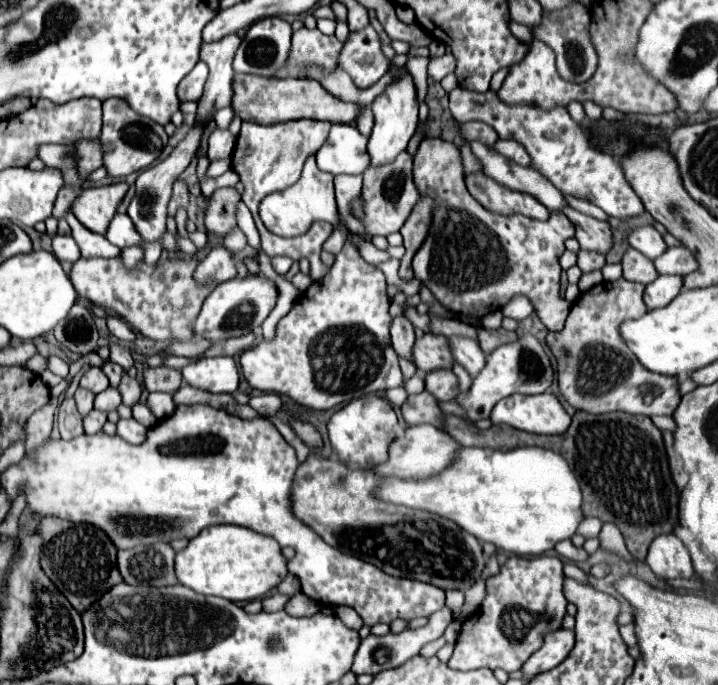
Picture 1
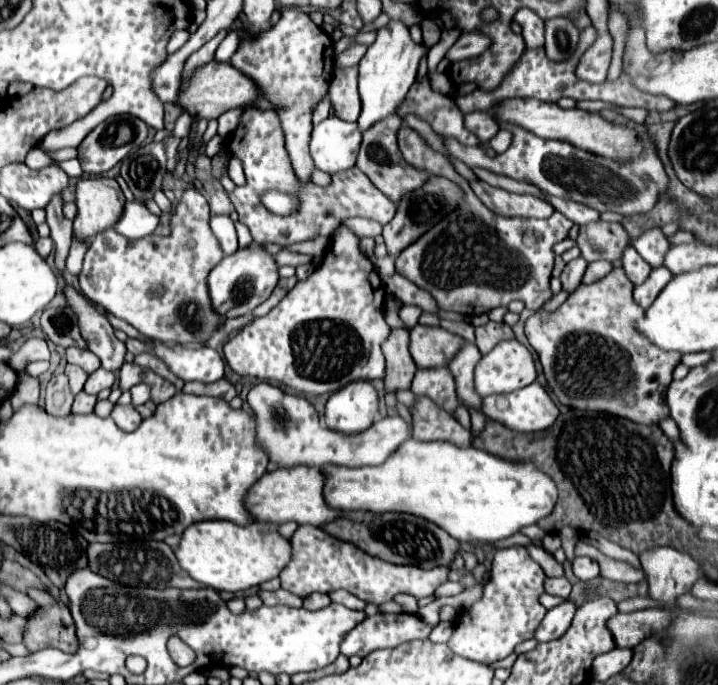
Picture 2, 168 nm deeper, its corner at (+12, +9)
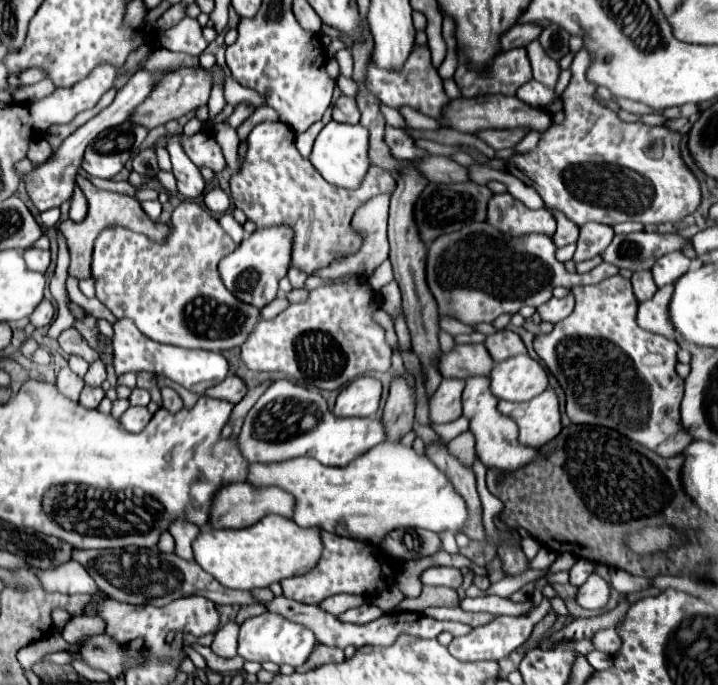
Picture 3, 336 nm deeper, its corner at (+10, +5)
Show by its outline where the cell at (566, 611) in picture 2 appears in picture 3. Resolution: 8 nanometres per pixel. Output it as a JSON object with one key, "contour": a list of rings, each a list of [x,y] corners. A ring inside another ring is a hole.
{"contour":[[[596,573],[588,577],[588,581],[578,589],[578,603],[584,605],[586,609],[598,609],[608,603],[608,593],[610,585]]]}

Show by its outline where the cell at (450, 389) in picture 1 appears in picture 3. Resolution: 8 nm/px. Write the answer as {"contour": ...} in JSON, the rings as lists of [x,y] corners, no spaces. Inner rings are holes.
{"contour":[[[444,379],[430,399],[430,419],[432,423],[450,423],[462,415],[462,391],[466,381]]]}

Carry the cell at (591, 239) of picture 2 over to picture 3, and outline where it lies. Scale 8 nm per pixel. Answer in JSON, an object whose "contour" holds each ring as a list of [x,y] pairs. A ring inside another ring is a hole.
{"contour":[[[628,233],[616,235],[610,247],[602,253],[604,261],[630,271],[652,269],[656,259],[668,255],[670,251],[682,251],[690,245],[690,239],[684,239],[678,233]]]}

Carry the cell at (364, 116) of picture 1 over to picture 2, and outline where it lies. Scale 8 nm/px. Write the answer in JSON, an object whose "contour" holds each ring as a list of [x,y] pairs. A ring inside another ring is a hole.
{"contour":[[[348,67],[348,69],[336,69],[334,79],[330,83],[330,99],[334,115],[344,121],[356,121],[361,112],[356,79],[358,79],[356,67]]]}

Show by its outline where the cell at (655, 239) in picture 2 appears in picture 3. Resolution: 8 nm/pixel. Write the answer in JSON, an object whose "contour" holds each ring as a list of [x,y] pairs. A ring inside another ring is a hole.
{"contour":[[[680,251],[668,253],[668,255],[660,257],[652,269],[654,283],[658,287],[664,287],[668,283],[676,283],[690,269],[690,265],[692,265],[692,261],[684,253],[680,253]]]}

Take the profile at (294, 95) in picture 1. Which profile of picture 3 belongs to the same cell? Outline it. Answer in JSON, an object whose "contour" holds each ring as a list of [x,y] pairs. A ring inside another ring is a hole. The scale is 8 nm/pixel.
{"contour":[[[176,69],[176,71],[160,73],[158,83],[154,85],[154,91],[148,95],[148,99],[146,99],[146,103],[142,103],[142,107],[134,109],[134,115],[130,115],[130,121],[138,123],[146,129],[154,129],[172,119],[180,119],[188,111],[194,111],[200,105],[208,103],[210,89],[212,89],[212,75],[204,69]]]}

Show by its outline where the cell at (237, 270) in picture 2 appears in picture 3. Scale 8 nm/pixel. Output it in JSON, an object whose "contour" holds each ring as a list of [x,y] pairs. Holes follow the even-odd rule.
{"contour":[[[264,227],[264,229],[256,229],[248,239],[244,239],[230,255],[226,255],[220,265],[220,277],[226,285],[226,289],[232,295],[238,295],[240,301],[256,305],[258,309],[262,309],[264,305],[268,305],[272,299],[276,299],[276,291],[278,291],[278,281],[282,277],[286,277],[288,269],[290,269],[290,247],[292,247],[292,231],[290,227]]]}

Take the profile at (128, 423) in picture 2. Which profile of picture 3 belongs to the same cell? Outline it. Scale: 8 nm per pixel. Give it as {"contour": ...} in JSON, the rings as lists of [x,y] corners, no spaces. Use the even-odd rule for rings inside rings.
{"contour":[[[130,407],[122,417],[120,423],[124,425],[126,431],[130,433],[138,433],[146,427],[146,423],[152,419],[152,413],[146,407]]]}

